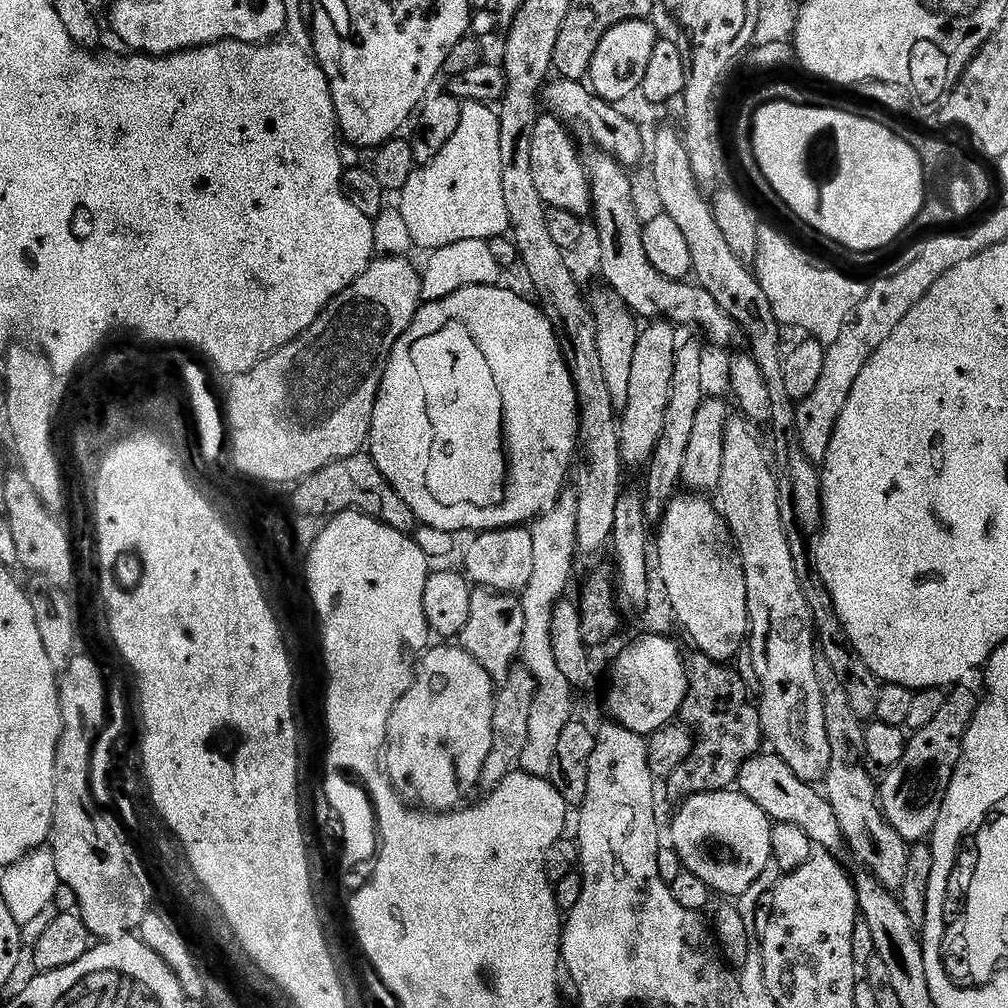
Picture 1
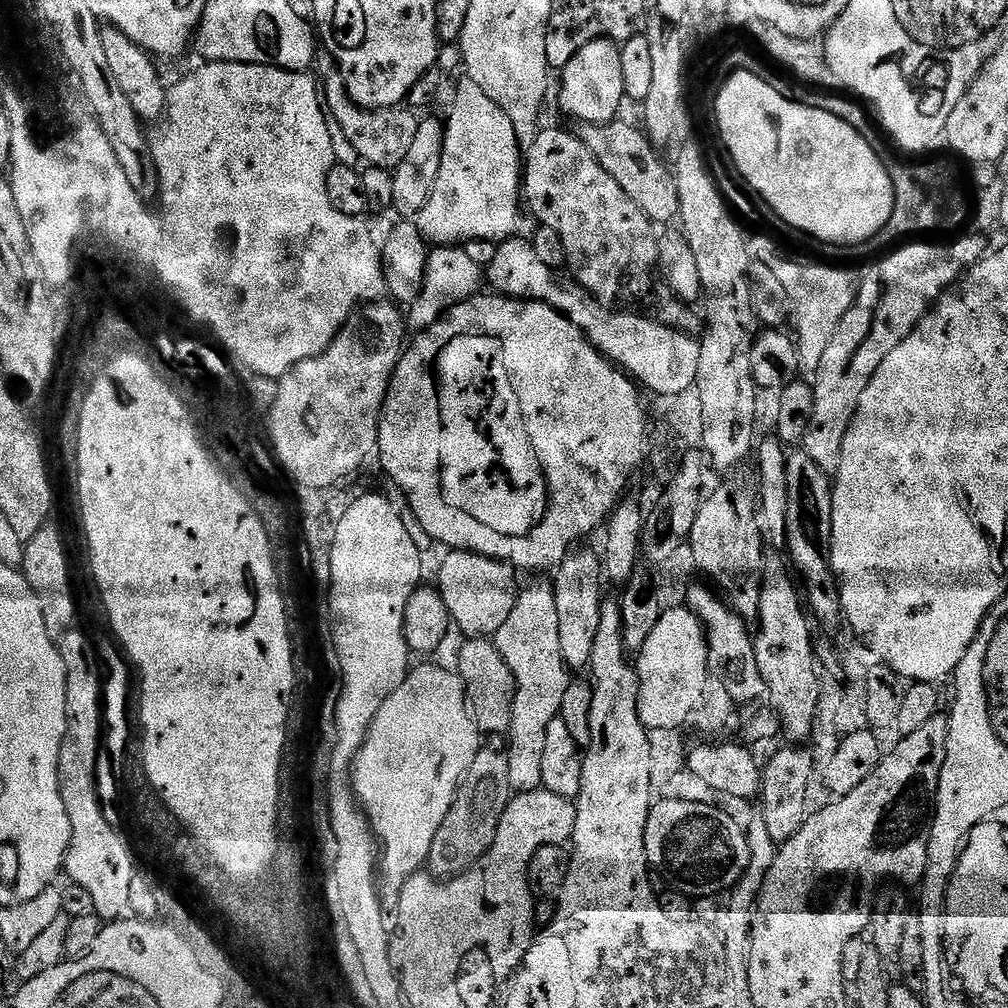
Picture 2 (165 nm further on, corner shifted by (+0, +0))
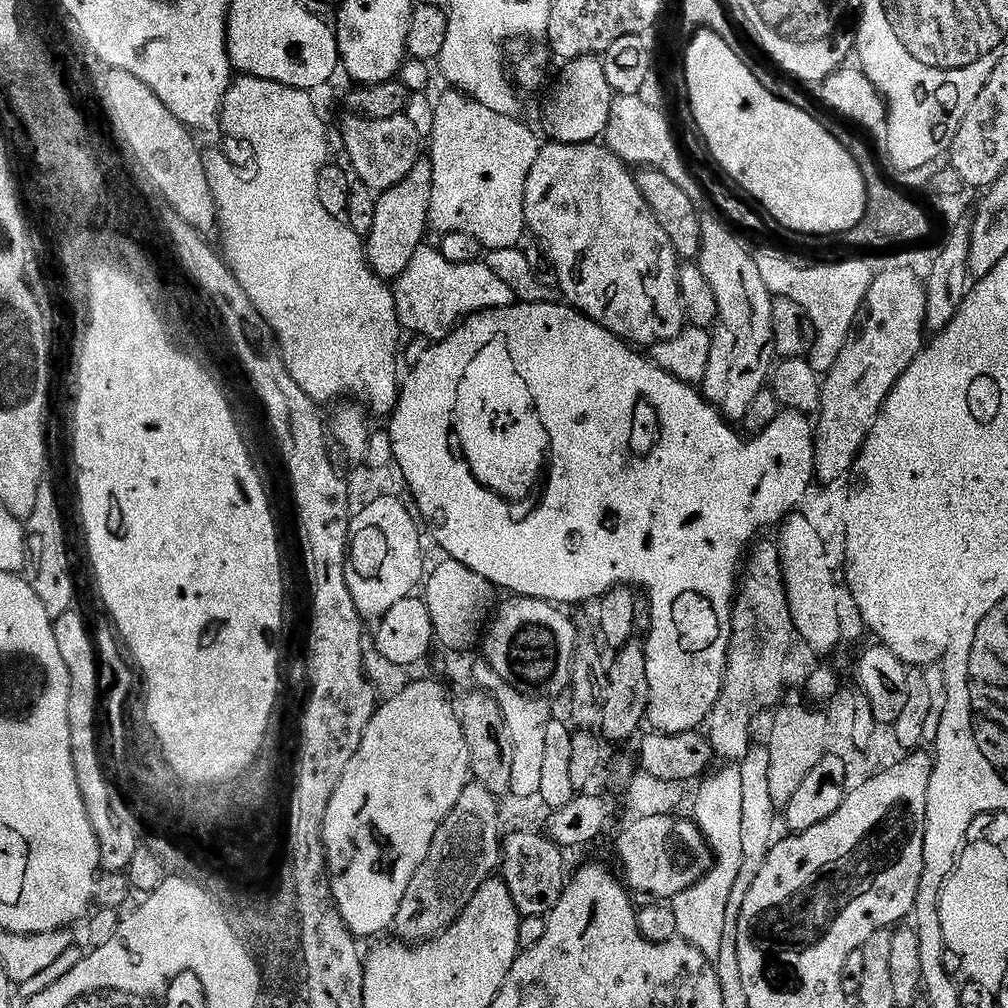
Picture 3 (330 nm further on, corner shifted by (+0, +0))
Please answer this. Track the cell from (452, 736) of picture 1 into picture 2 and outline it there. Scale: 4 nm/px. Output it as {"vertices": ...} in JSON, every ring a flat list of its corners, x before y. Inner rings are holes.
{"vertices":[[436,664,413,667,402,686,398,686,398,690,386,698,382,710,378,710,368,738,356,755,350,779,360,807,372,823,372,830,382,849,378,856,378,876,382,881,385,901,399,900,400,889,405,882,427,865,434,834,438,834,438,826,442,826,468,767,480,753,480,738,482,732,470,711,465,683,452,668,439,668]]}

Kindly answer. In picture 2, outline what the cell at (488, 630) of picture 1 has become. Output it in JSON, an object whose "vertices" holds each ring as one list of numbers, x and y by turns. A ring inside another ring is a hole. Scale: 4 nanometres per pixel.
{"vertices":[[468,638,458,654,458,674,465,683,465,693,477,727,483,733,507,733,511,729,513,702,516,697,516,679,509,664,496,648,495,643,486,638]]}

